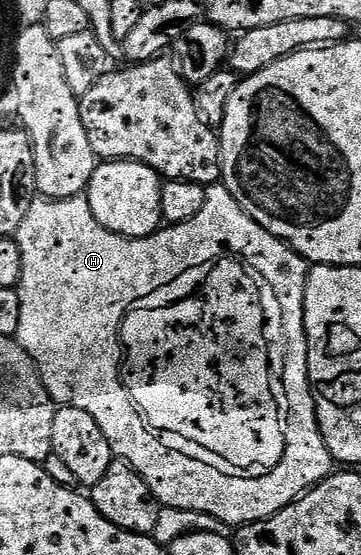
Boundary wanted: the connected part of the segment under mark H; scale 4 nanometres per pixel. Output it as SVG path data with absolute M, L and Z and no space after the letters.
M226 186L206 187L204 209L200 209L192 221L163 226L143 239L129 239L104 229L104 225L96 221L85 194L74 195L71 199L38 197L18 226L16 238L22 253L22 282L17 288L20 297L18 342L34 358L38 373L55 404L84 409L84 413L92 416L104 437L108 437L115 456L134 467L162 507L196 510L237 529L280 514L289 503L323 483L335 470L336 461L319 429L314 391L308 379L307 335L302 308L307 260L252 221Z

